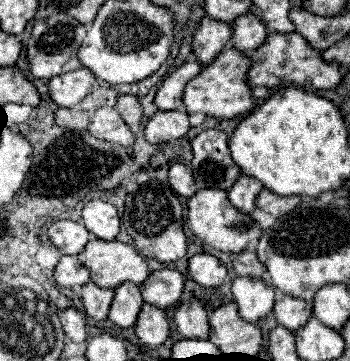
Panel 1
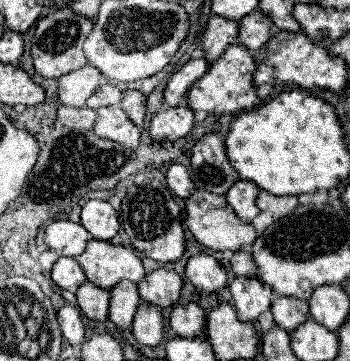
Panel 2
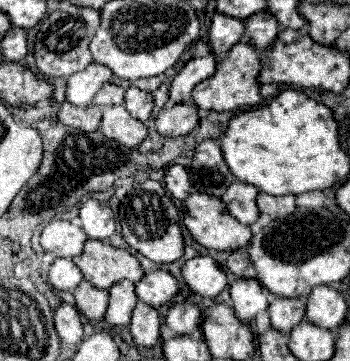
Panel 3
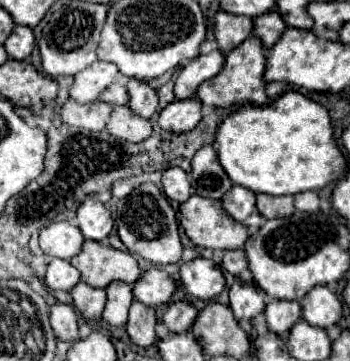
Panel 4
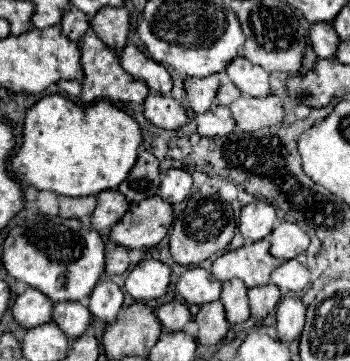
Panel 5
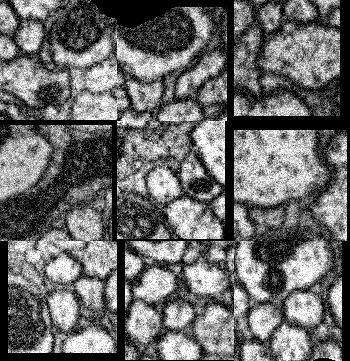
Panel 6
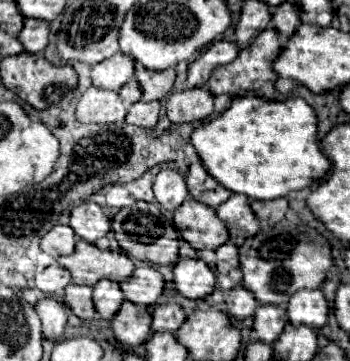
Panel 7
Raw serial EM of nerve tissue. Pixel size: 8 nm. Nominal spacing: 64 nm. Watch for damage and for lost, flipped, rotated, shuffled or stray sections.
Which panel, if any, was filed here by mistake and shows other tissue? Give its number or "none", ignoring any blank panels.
none

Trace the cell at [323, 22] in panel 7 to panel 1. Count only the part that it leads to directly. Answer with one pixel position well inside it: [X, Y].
[274, 10]

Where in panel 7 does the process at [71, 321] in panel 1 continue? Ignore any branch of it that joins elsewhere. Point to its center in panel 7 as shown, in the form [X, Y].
[54, 316]

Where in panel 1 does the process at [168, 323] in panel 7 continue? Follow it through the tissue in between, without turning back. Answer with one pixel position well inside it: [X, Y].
[193, 320]

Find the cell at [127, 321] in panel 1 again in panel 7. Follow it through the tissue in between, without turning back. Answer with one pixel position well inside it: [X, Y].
[108, 297]

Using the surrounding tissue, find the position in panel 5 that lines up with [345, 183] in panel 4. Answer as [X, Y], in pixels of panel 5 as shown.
[4, 183]

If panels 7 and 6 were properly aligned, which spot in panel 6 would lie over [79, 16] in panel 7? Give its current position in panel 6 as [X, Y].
[79, 15]

